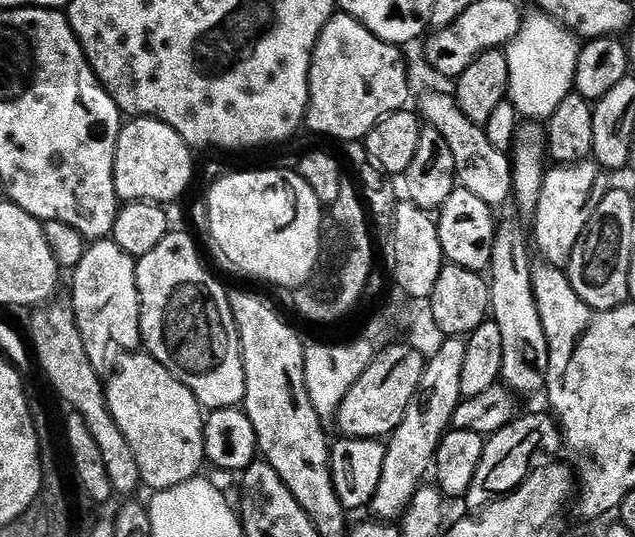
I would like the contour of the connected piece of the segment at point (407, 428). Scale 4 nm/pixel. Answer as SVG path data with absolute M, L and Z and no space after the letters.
M462 335L447 336L444 341L426 361L417 394L413 394L413 402L409 402L409 410L405 410L401 426L397 426L386 441L387 453L381 466L381 482L377 482L373 501L376 515L399 518L407 511L417 490L424 487L426 480L423 479L427 471L432 471L435 455L439 453L439 443L452 427L455 411L464 399L461 372L465 370L468 341Z

